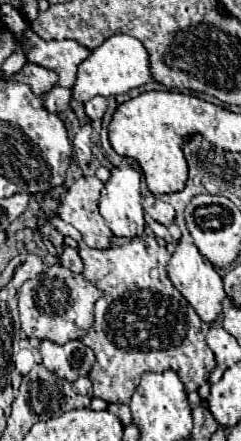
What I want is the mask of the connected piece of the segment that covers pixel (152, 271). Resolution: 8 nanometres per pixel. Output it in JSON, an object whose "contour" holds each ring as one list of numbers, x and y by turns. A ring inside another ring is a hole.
{"contour":[[58,216,48,218,49,223,63,236,70,236,79,245,79,254,85,264,83,276,93,282,97,288,101,288,103,296,95,304,95,324,89,328,87,336,83,338,83,344,89,346,95,352,95,366,89,372,89,378,93,382,93,396,101,398,105,402,121,402,129,404,137,382,141,374,145,372,165,372,173,370,183,380,185,392,199,390,207,380,213,368,217,366,213,352,209,350,203,334,203,320,197,316,197,312,189,306,189,302,181,296,181,292,169,282,167,276,167,262,171,254,167,248,159,246,155,236,139,236,129,240,123,246,111,246,105,250,93,250,85,246,82,236,72,225,64,222]]}

